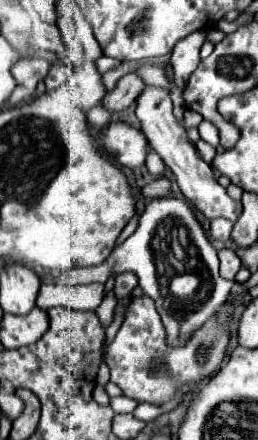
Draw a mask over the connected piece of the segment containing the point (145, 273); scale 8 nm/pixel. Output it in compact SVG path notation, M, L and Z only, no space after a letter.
M158 197L152 199L138 229L114 249L114 253L98 267L74 269L68 273L68 285L106 283L110 277L132 271L140 279L140 287L156 303L162 323L172 345L182 345L194 329L198 329L228 299L234 281L224 281L218 273L218 251L196 217L196 211L184 199Z

